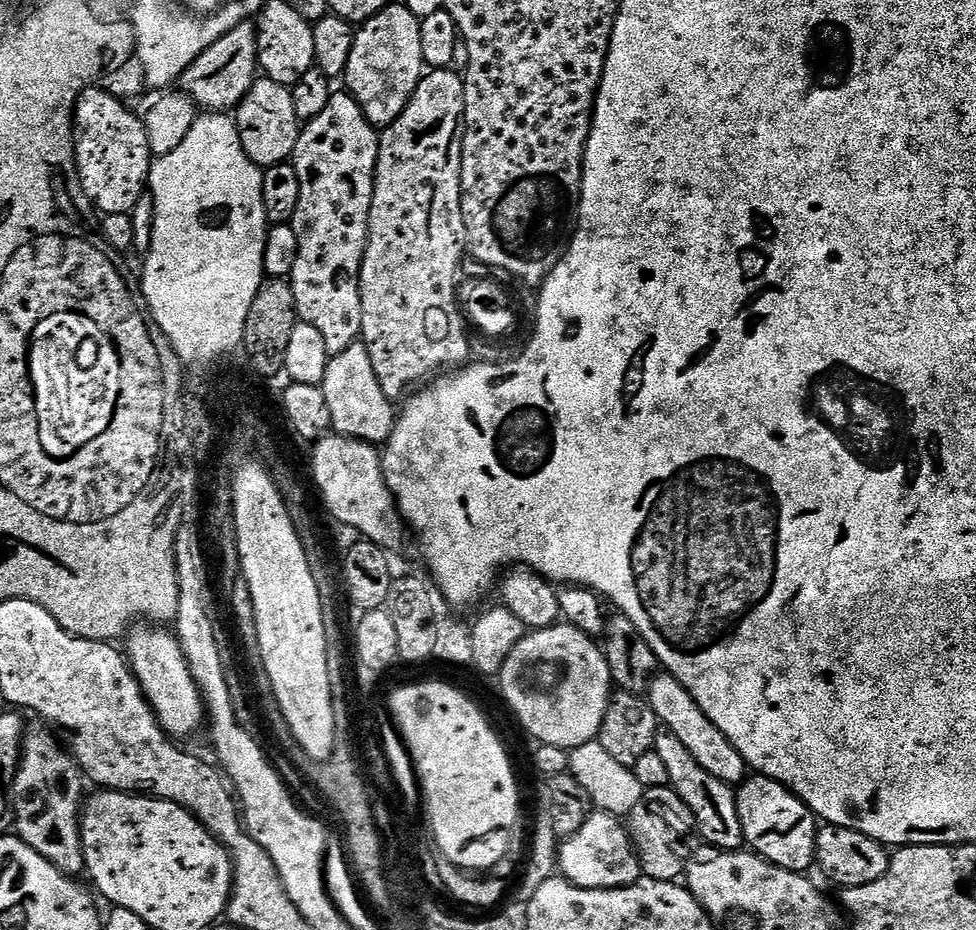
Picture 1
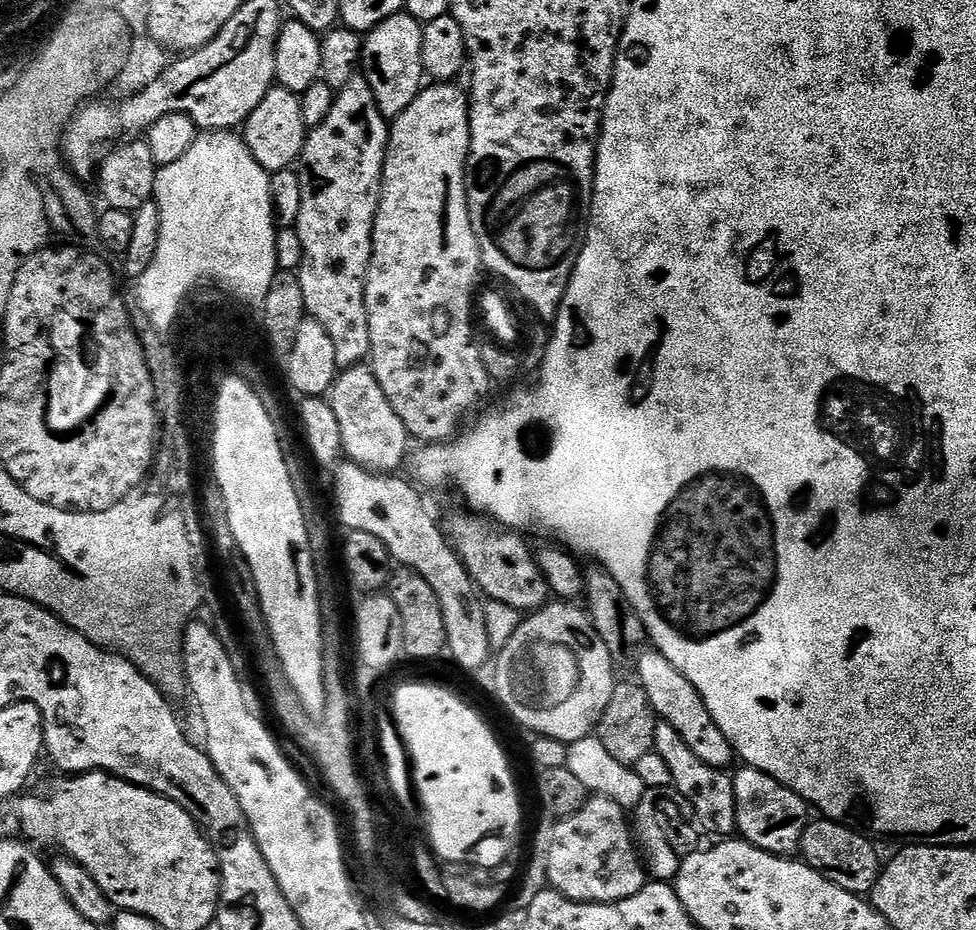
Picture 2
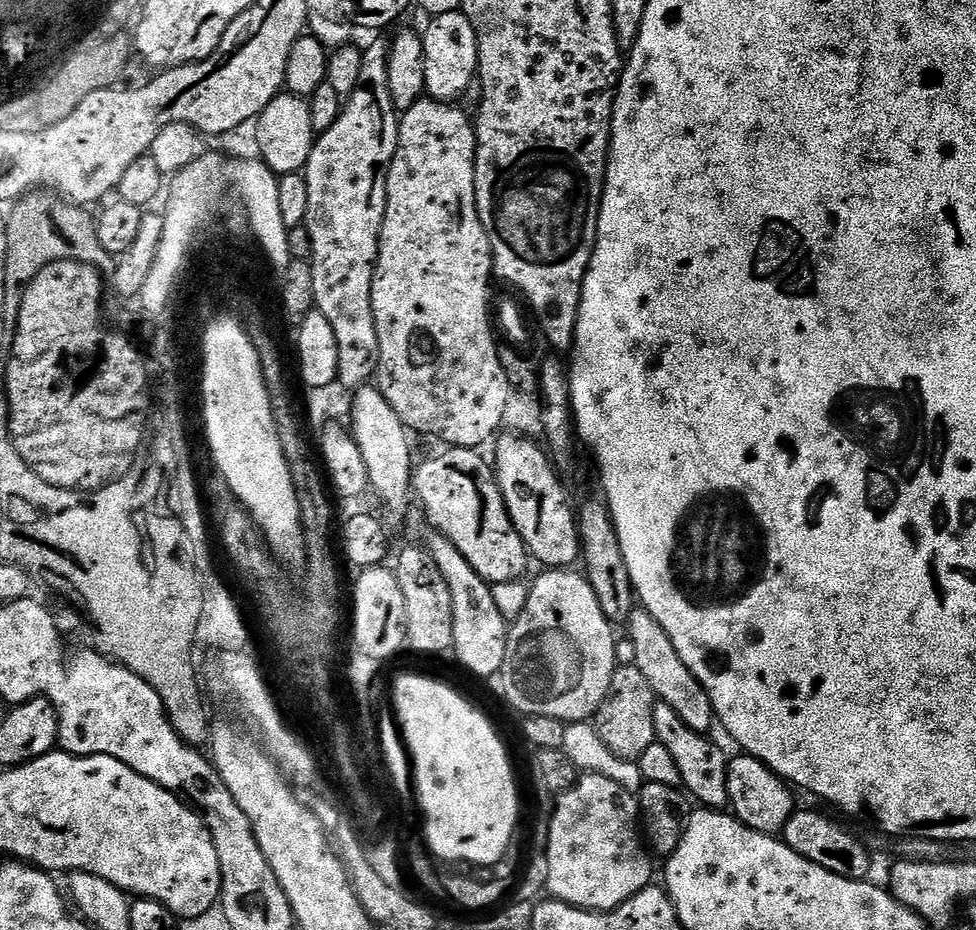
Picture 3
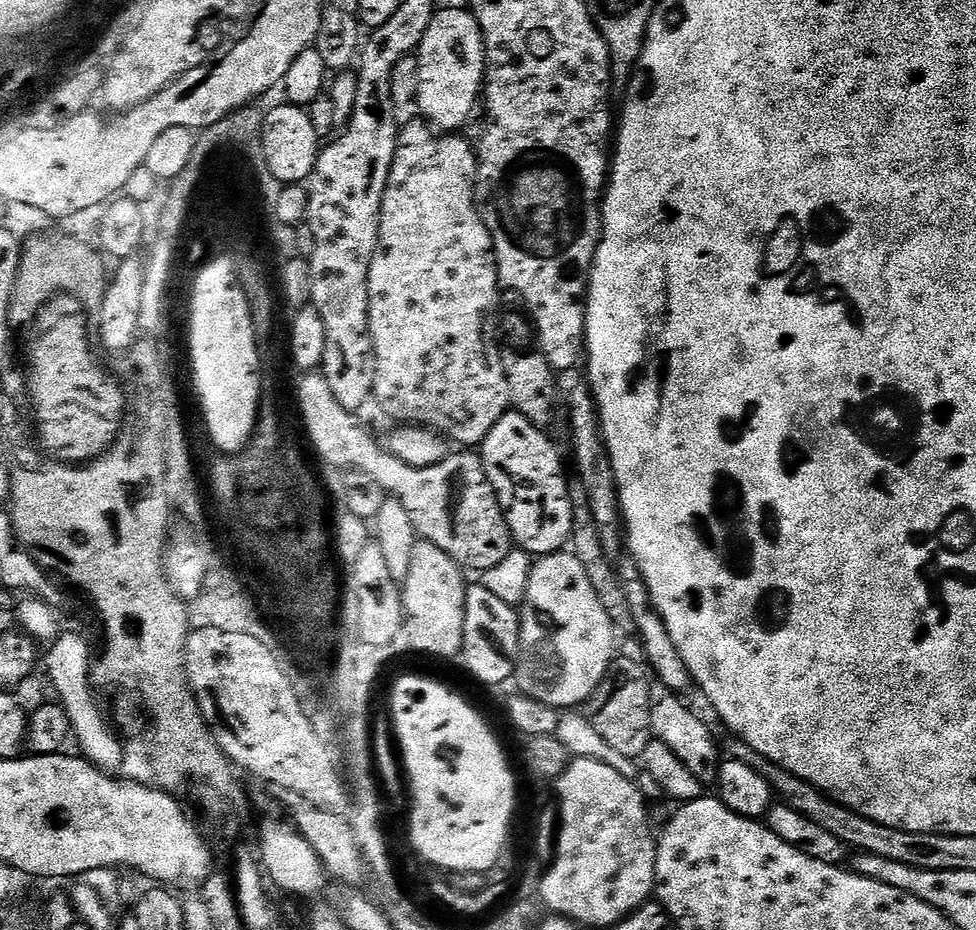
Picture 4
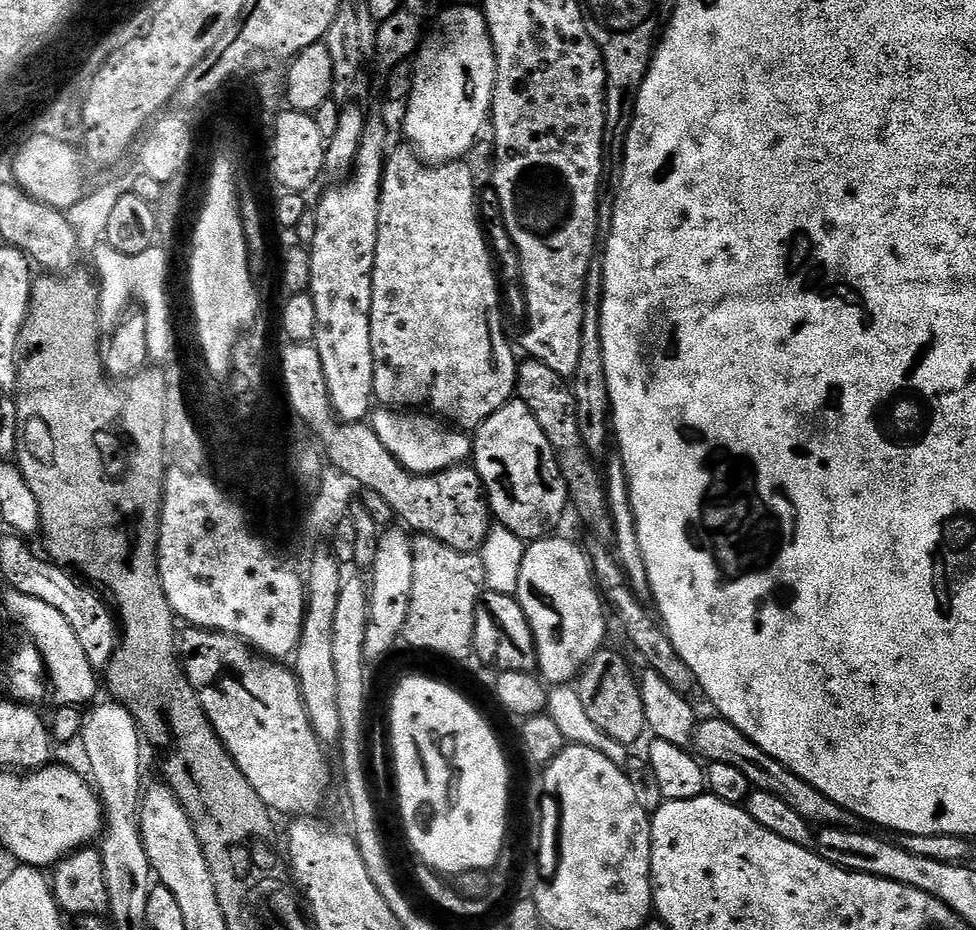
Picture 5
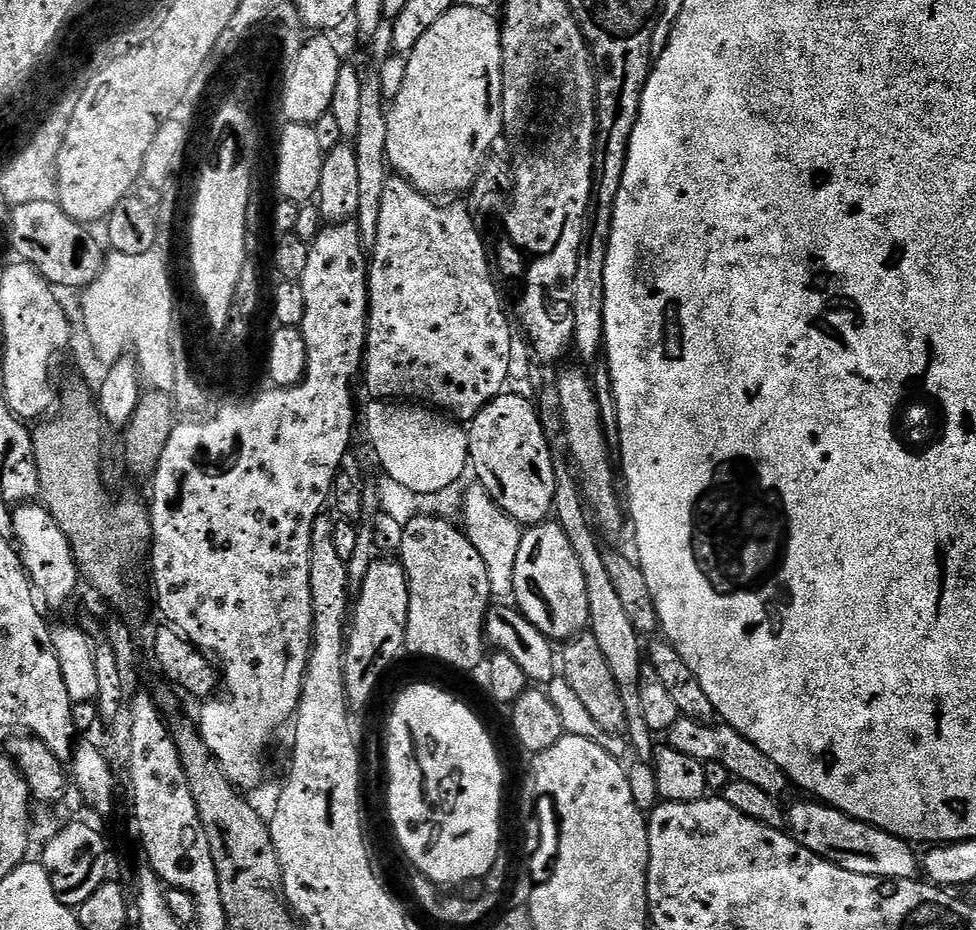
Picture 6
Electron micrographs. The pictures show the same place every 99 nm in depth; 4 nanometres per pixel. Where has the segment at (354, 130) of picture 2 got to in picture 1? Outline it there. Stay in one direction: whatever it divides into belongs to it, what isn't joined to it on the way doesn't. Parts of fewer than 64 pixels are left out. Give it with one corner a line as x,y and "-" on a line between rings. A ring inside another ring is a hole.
333,91
330,102
318,118
301,127
300,137
292,151
291,163
298,174
298,210
294,210
292,229
298,234
298,258
290,283
294,290
296,315
314,326
325,338
329,357
342,354
357,343
362,326
362,298
360,297
360,268
364,251
368,249
368,219
376,181
376,163
380,153
380,132
362,114
362,106
347,91

